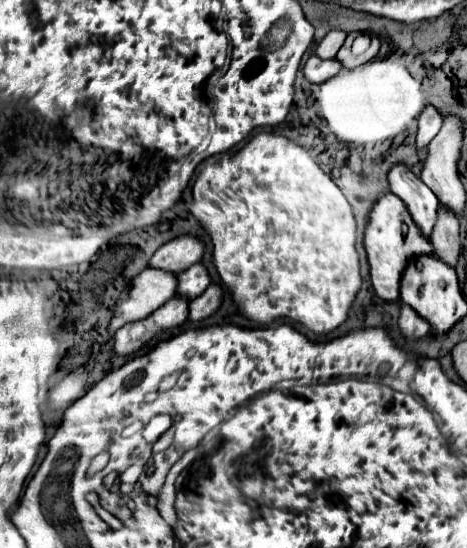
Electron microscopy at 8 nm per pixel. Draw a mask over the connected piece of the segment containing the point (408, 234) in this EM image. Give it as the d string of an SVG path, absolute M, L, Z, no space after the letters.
M391 192L381 194L377 198L377 202L371 206L371 212L367 216L367 228L365 228L363 244L365 244L365 250L369 256L369 264L371 264L373 288L377 292L377 296L387 300L387 302L399 300L401 274L403 274L405 266L409 264L409 258L425 254L425 252L435 254L435 246L431 244L429 238L425 238L421 234L417 224L411 220L411 216L405 208L405 202Z

